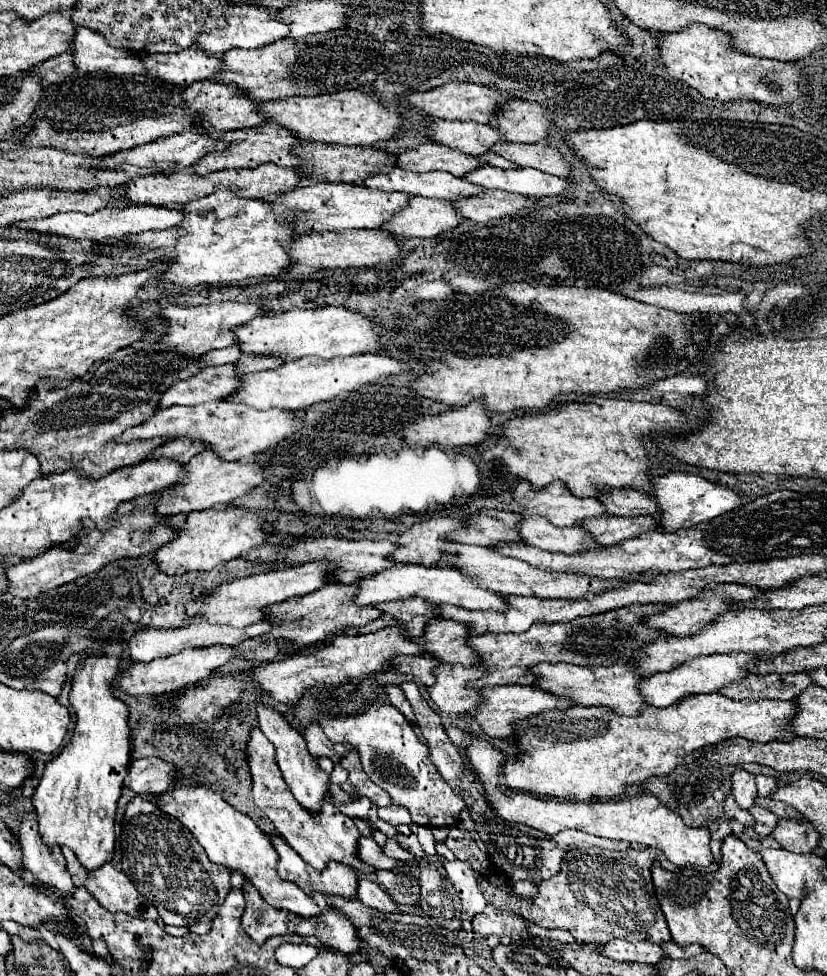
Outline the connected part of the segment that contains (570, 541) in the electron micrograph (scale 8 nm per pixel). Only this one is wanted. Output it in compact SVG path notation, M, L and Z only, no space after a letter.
M524 514L518 522L518 532L520 538L536 546L540 550L548 552L566 552L566 554L576 554L582 550L598 550L600 546L590 538L588 532L582 528L558 528L550 524L544 516L532 516Z

